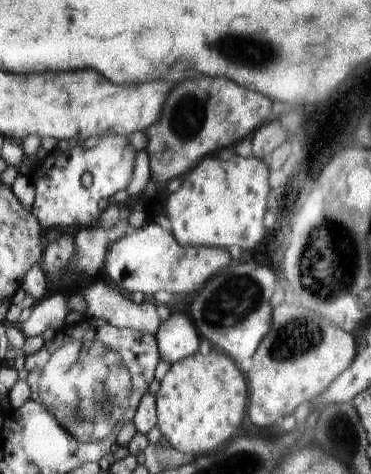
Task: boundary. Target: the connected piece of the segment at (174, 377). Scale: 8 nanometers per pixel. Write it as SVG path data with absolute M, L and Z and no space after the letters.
M211 348L205 356L197 351L193 356L172 364L161 380L156 394L158 427L171 446L183 454L198 456L212 453L233 439L235 430L241 426L247 413L247 398L247 382L243 380L243 374L235 368L235 362L228 354L215 348Z

